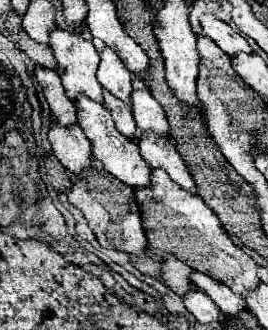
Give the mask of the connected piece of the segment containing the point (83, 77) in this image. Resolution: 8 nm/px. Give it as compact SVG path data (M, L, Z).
M55 27L49 35L49 45L55 53L55 59L57 59L57 73L61 75L61 81L63 81L63 87L67 91L67 97L69 99L75 99L77 95L87 95L91 97L93 101L101 101L103 103L103 95L101 95L101 85L95 77L97 73L97 65L99 65L99 53L93 45L91 39L87 39L85 35L81 35L79 31L75 29L59 29Z

